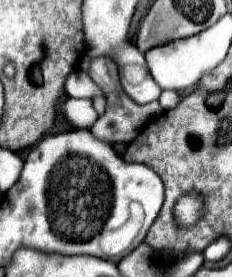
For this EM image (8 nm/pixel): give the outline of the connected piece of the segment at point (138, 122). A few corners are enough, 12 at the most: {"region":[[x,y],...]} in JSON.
{"region":[[124,91],[104,93],[106,113],[92,125],[108,143],[130,143],[163,113]]}

